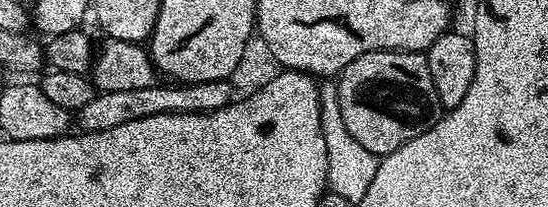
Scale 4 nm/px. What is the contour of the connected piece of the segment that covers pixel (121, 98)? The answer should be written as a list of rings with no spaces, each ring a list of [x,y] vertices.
[[[228,79],[214,80],[208,84],[156,82],[153,86],[145,86],[141,90],[99,92],[93,98],[93,102],[81,106],[77,114],[77,124],[84,132],[100,132],[101,130],[113,130],[113,126],[122,126],[125,122],[137,122],[137,118],[149,118],[153,114],[221,110],[231,101],[232,89]]]

